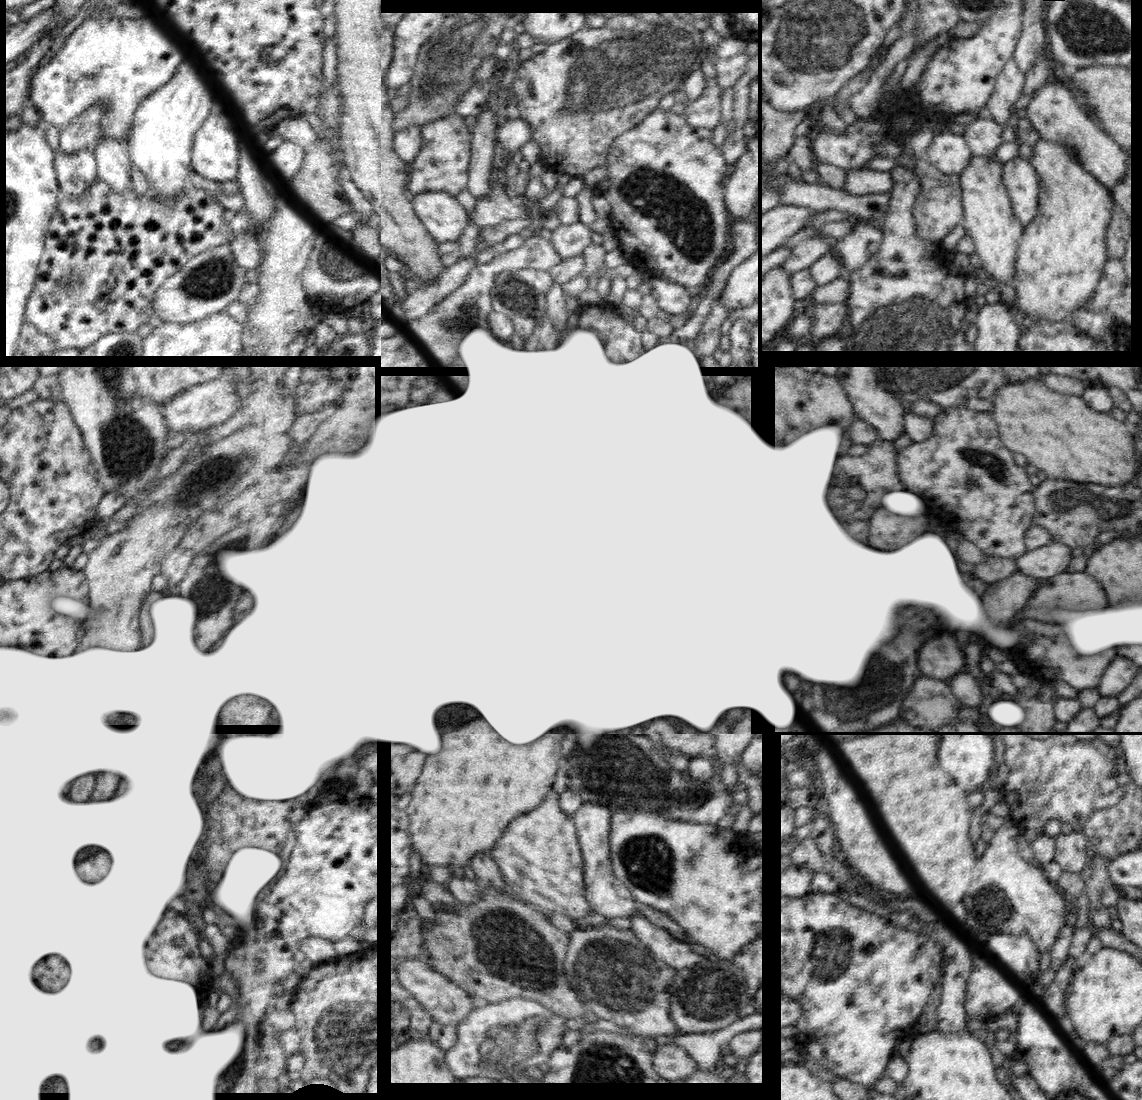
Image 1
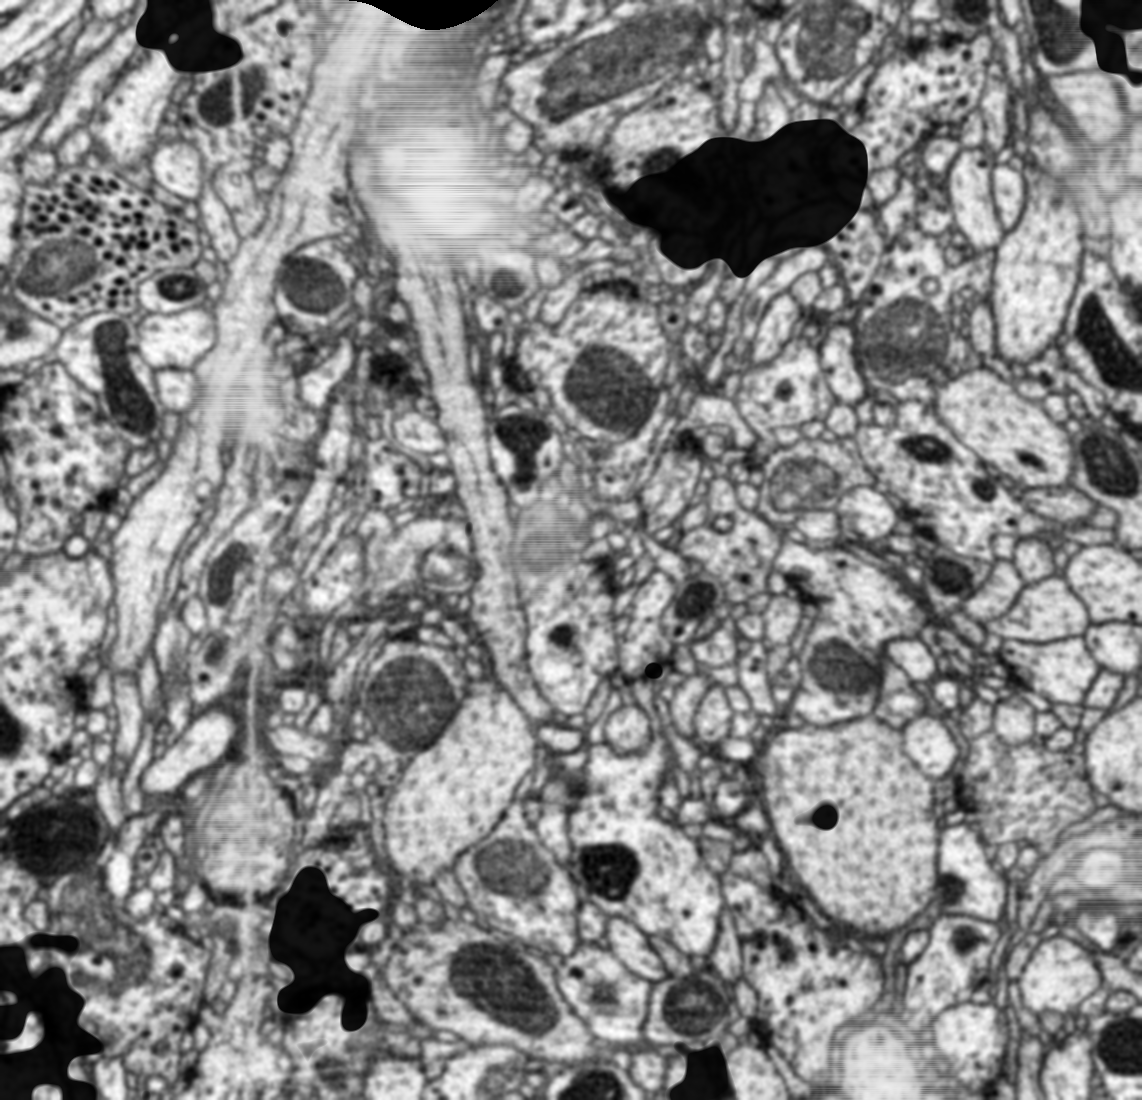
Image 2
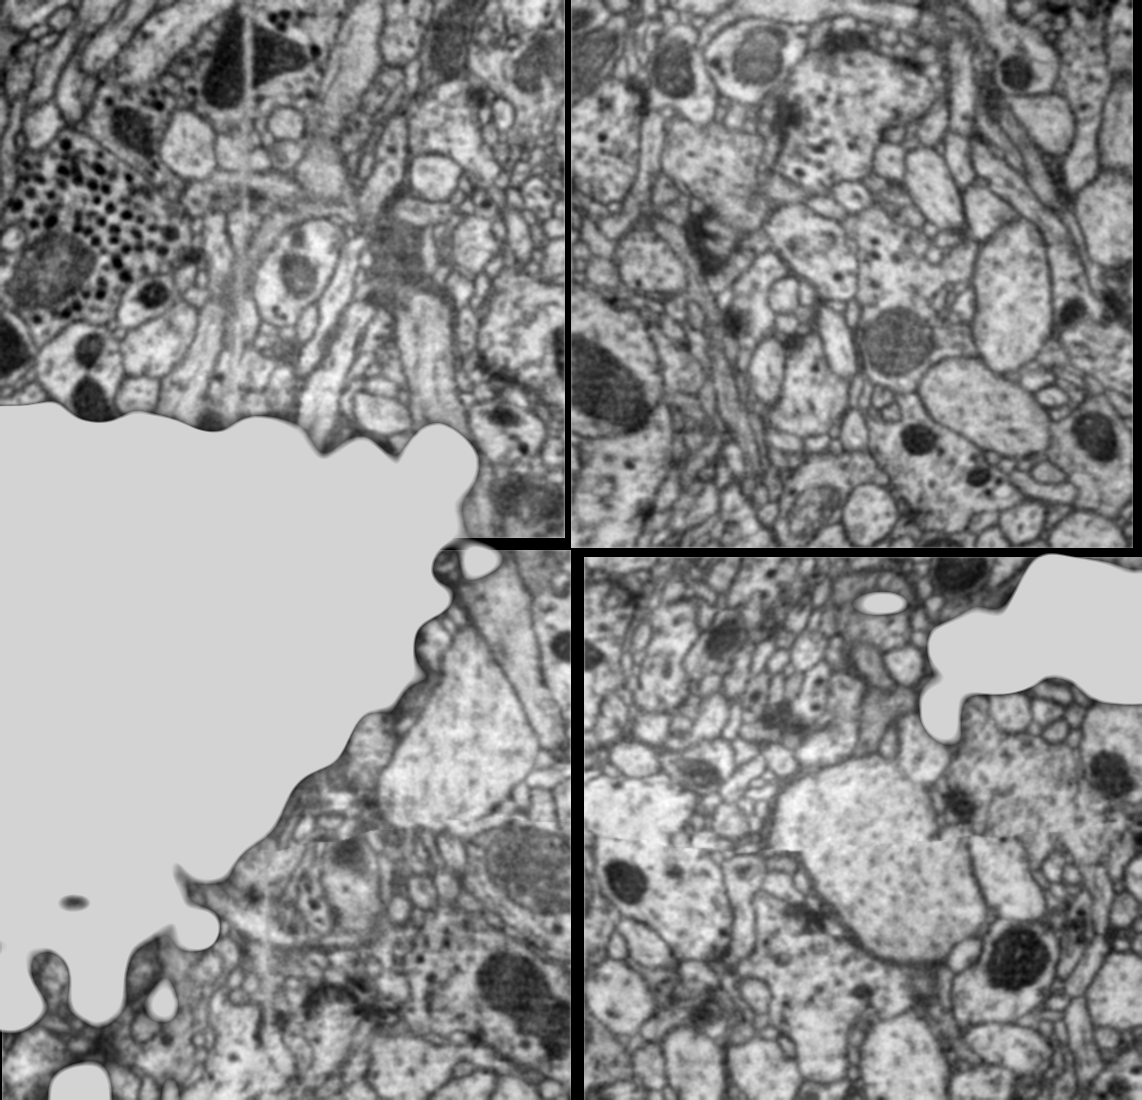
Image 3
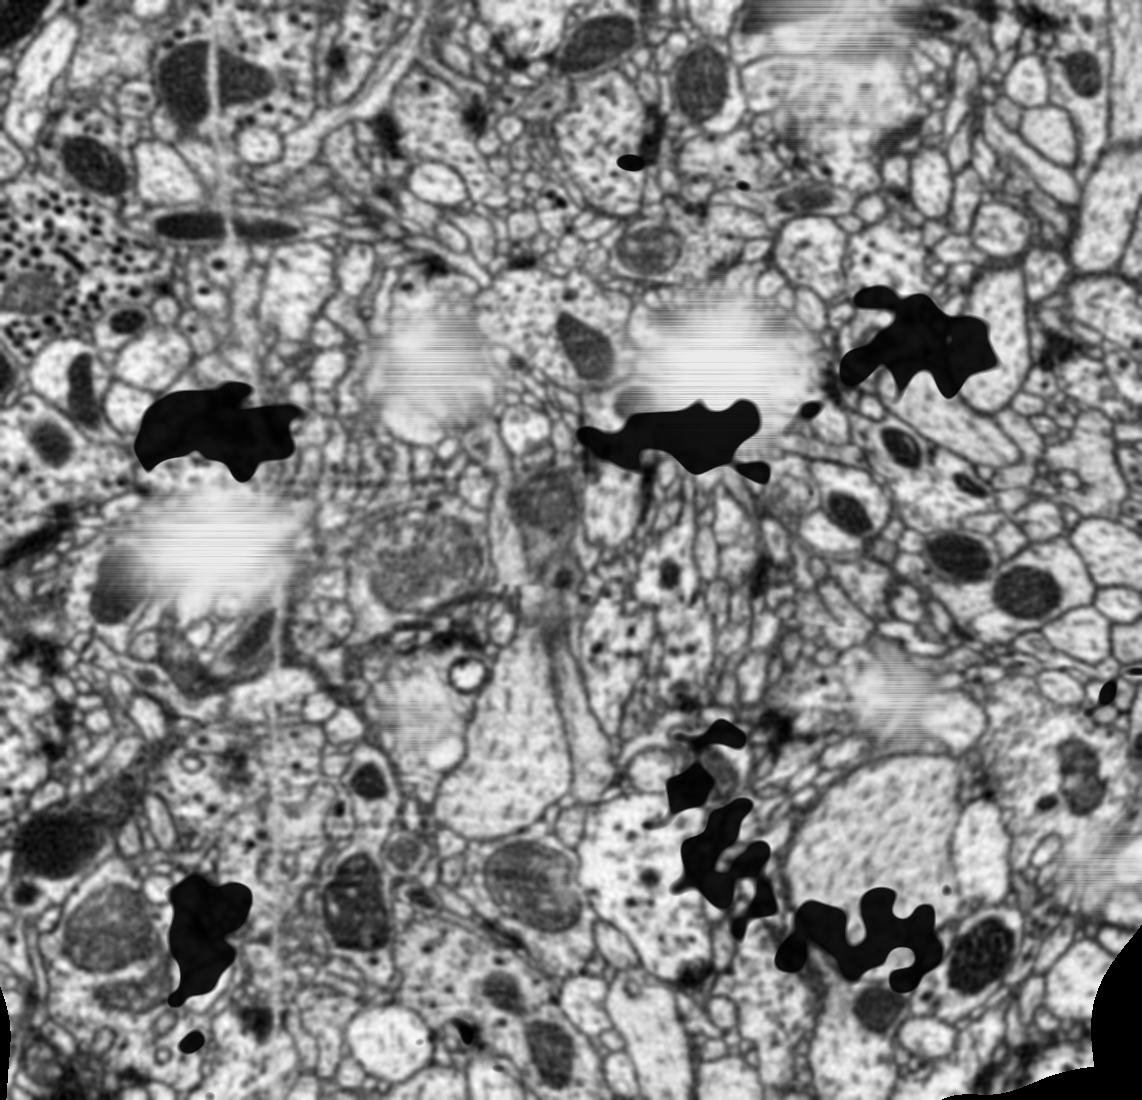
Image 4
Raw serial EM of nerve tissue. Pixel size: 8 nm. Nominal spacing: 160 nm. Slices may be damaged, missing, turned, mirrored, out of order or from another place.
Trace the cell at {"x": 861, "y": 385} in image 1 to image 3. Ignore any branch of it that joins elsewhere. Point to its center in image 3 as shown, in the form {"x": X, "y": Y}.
{"x": 838, "y": 339}

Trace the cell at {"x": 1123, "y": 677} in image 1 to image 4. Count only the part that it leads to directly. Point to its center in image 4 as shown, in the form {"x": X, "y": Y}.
{"x": 1133, "y": 642}

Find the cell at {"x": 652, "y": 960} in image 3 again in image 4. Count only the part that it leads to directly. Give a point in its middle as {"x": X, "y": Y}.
{"x": 619, "y": 952}

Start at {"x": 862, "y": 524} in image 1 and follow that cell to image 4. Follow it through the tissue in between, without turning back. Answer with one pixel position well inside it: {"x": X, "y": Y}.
{"x": 822, "y": 533}

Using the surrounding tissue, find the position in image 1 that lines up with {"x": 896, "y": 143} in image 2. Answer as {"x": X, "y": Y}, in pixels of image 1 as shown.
{"x": 894, "y": 140}

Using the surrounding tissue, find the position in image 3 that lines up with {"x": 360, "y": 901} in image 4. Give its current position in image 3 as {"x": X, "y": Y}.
{"x": 355, "y": 895}

